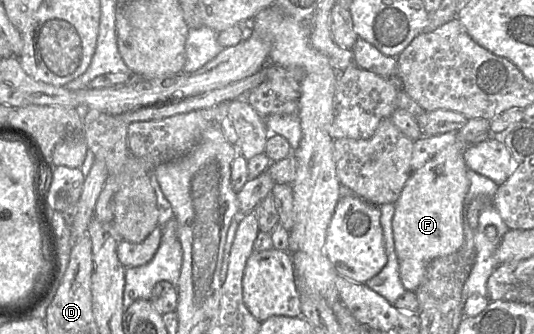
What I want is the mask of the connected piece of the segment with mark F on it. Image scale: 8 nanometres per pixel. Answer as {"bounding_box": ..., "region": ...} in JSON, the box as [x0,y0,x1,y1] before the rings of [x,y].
{"bounding_box":[392,119,490,291],"region":[[[470,119],[457,132],[456,140],[433,156],[423,167],[412,172],[406,181],[398,200],[392,220],[395,252],[399,263],[399,275],[405,290],[416,291],[423,281],[430,261],[457,251],[465,242],[463,231],[464,199],[469,188],[468,167],[464,151],[479,134],[489,132],[490,120]]]}

